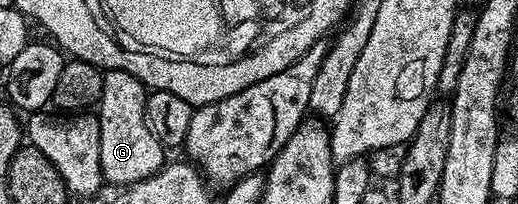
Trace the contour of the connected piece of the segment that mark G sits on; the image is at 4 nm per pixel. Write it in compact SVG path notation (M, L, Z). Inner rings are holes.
M123 70L103 73L103 96L96 105L100 124L100 168L107 183L115 182L125 188L145 178L151 178L167 161L167 151L156 140L146 123L146 96L148 90L141 80Z

